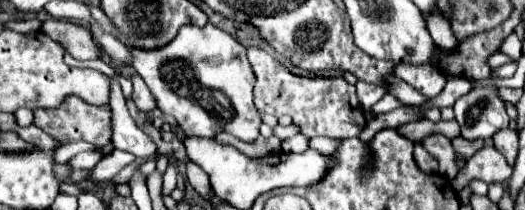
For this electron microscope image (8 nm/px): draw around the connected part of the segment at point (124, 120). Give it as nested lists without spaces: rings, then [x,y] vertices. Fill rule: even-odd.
[[[110,79],[110,83],[112,83],[110,105],[112,105],[112,115],[114,115],[112,117],[112,129],[114,129],[112,131],[112,143],[114,143],[114,147],[128,151],[128,153],[134,153],[140,159],[154,157],[156,155],[154,141],[142,129],[138,129],[138,125],[130,117],[118,81]]]

